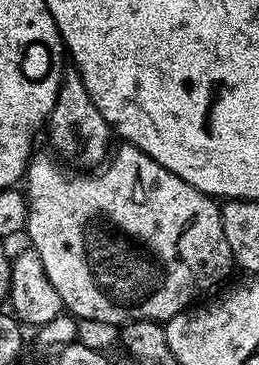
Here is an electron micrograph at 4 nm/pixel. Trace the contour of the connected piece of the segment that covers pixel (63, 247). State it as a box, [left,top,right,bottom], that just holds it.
[25,142,236,326]

